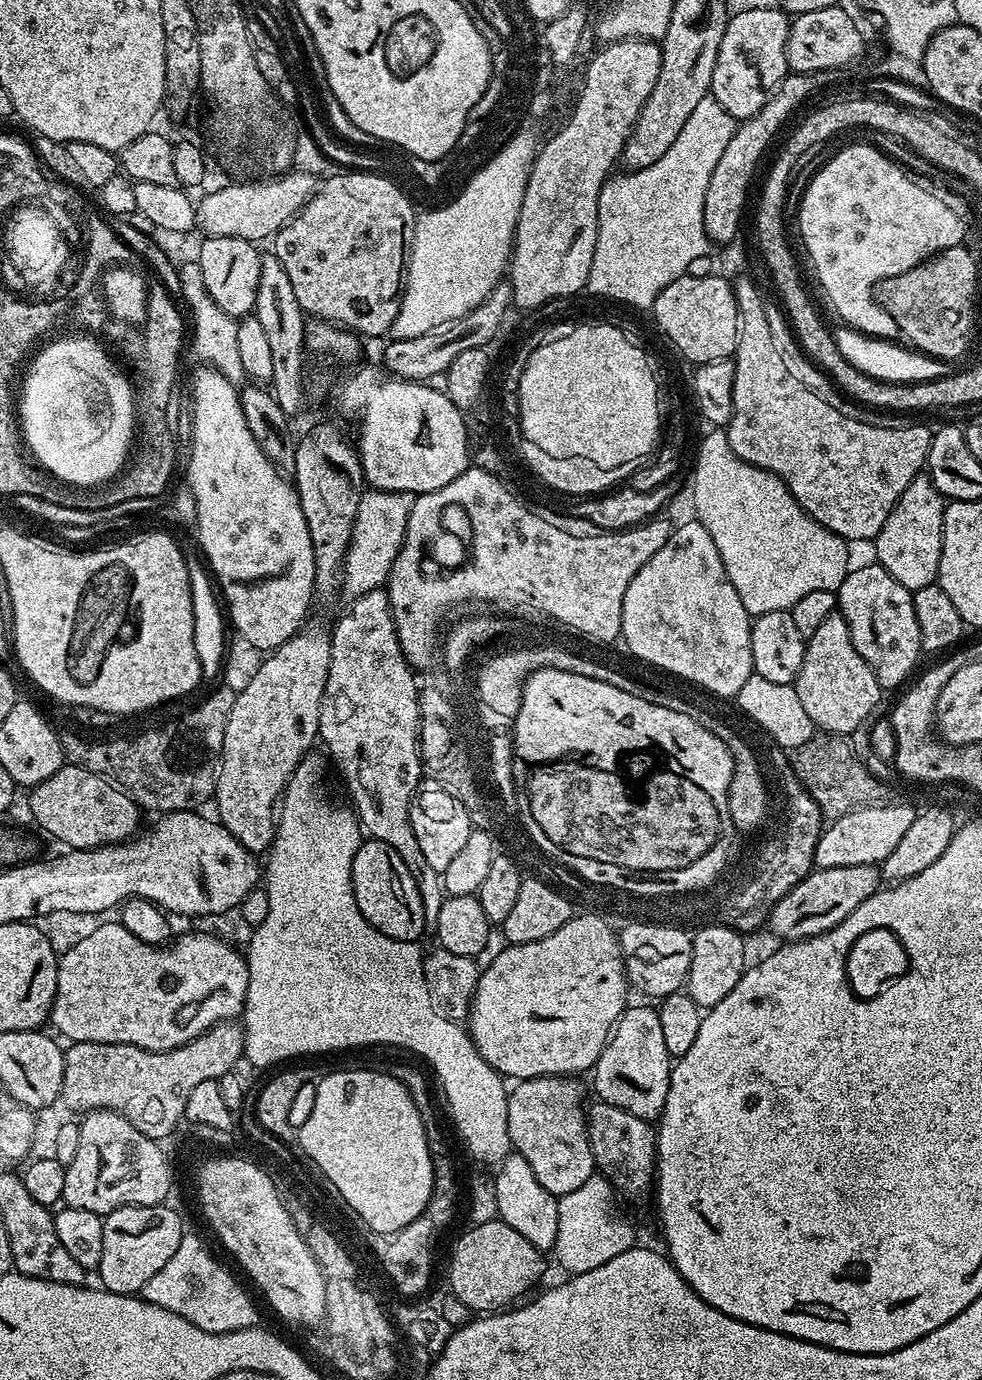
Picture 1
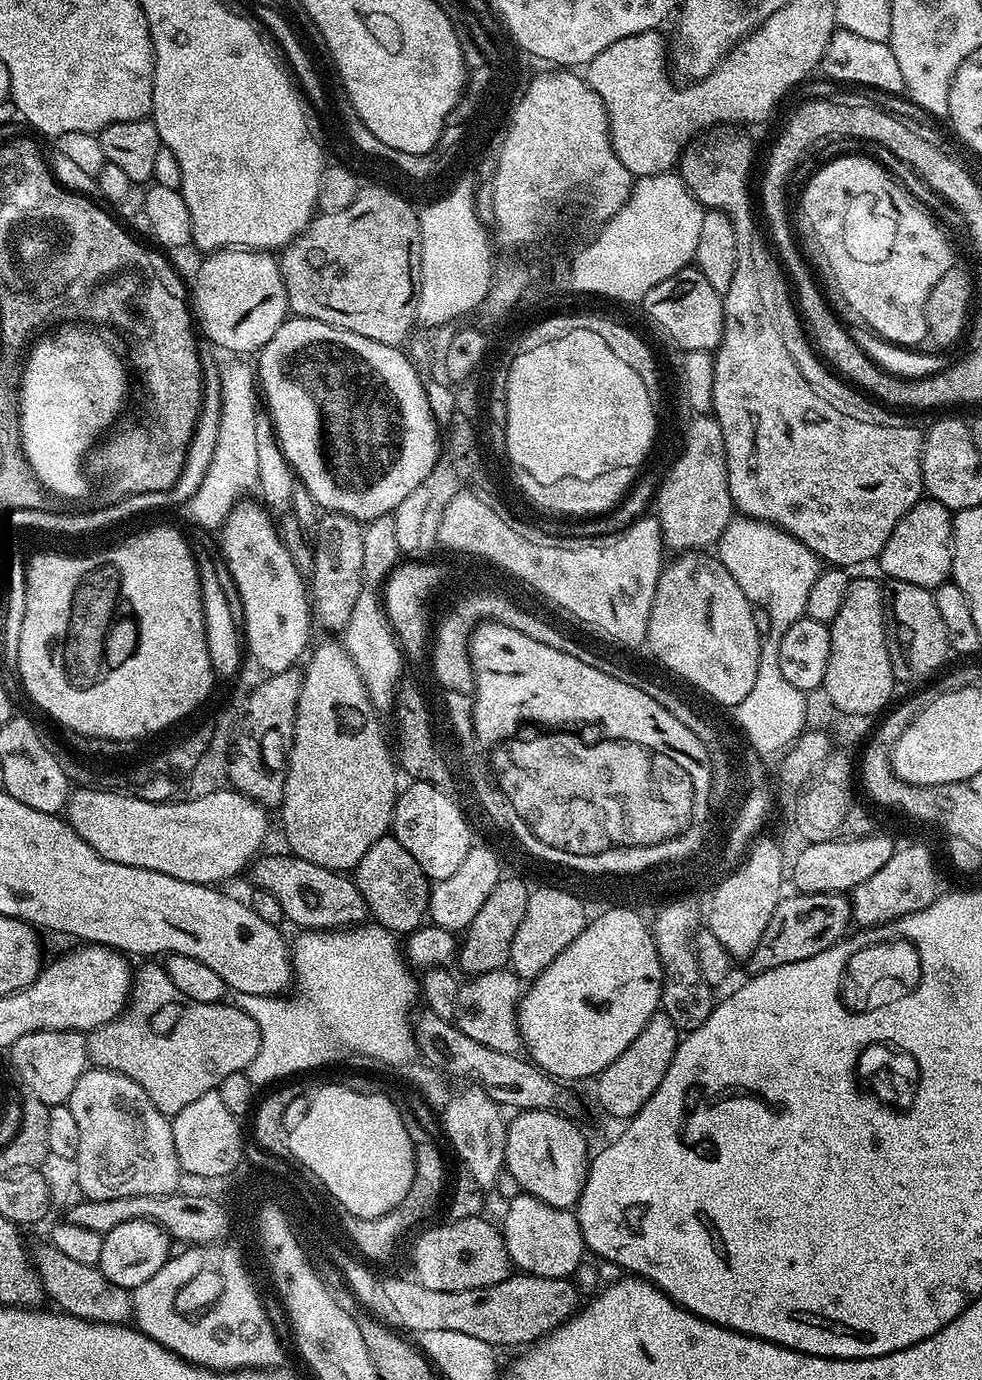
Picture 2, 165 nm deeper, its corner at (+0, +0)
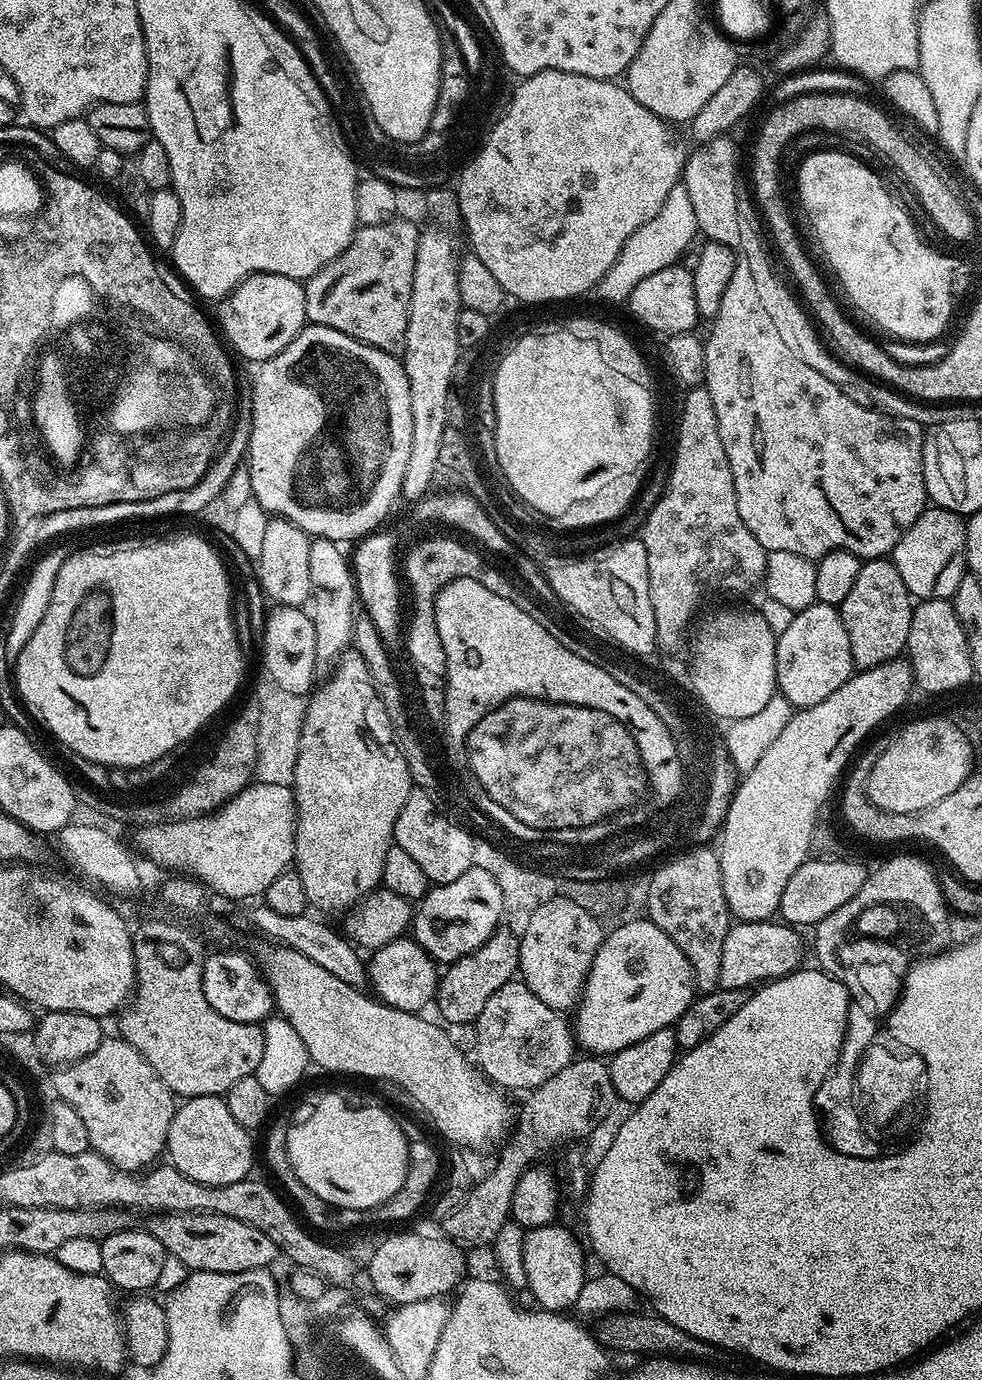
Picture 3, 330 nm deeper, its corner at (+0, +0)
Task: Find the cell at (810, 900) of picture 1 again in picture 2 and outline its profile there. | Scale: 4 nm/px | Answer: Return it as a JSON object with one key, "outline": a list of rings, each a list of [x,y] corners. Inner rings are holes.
{"outline":[[[805,892],[791,895],[781,899],[774,910],[774,918],[770,918],[770,926],[766,926],[766,934],[762,934],[762,942],[754,946],[754,954],[748,957],[746,967],[749,973],[774,970],[774,966],[786,966],[786,962],[814,958],[814,954],[822,954],[822,950],[830,950],[830,946],[845,939],[844,931],[853,923],[852,902],[847,895],[839,892],[817,896]]]}

